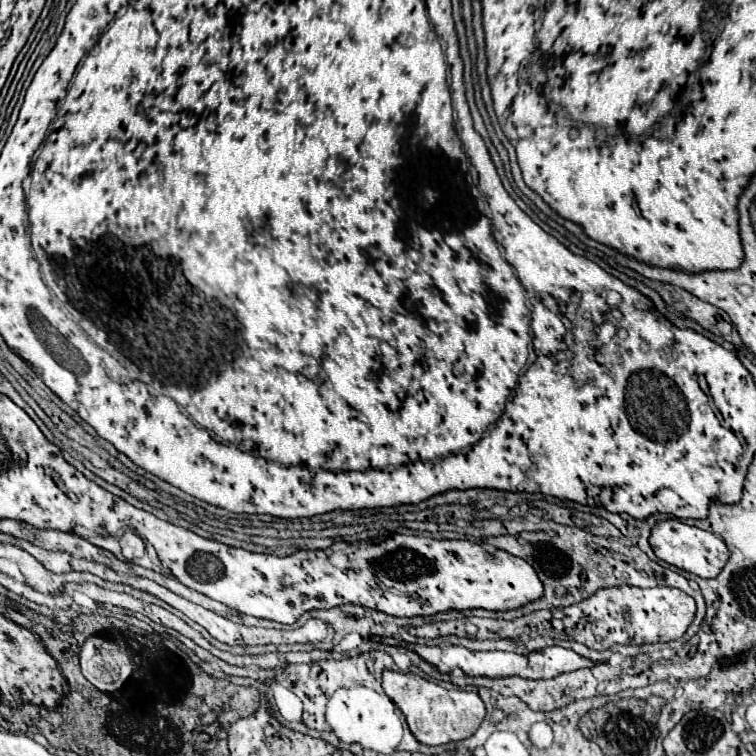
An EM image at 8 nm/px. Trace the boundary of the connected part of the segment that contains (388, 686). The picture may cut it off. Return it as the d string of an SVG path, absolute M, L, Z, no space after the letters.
M383 671L383 689L405 715L413 737L425 745L445 745L471 737L487 713L485 703L475 691L445 689L415 673Z

